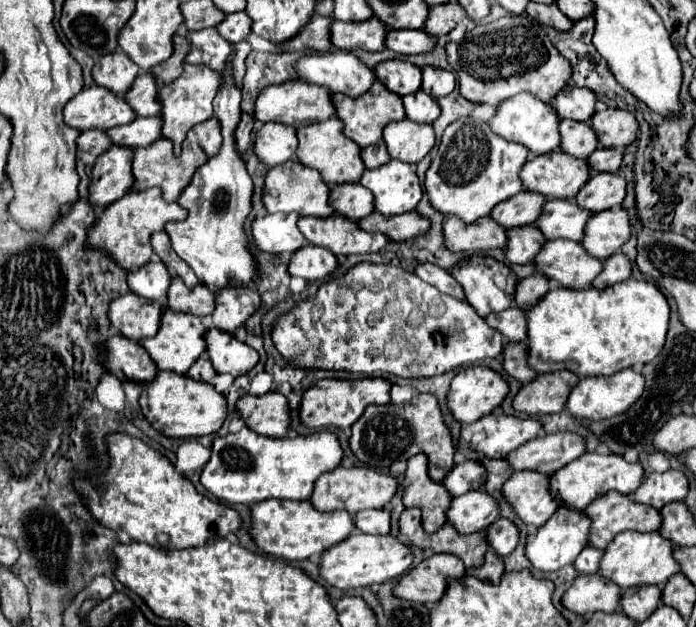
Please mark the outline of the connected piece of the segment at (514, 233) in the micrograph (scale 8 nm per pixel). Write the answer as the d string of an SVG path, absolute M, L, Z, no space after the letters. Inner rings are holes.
M523 225L507 229L507 259L511 263L531 263L539 249L547 243L545 235L537 225Z

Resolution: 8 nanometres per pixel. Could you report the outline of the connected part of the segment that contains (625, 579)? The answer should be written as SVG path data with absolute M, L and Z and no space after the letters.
M621 531L611 545L607 545L603 561L599 565L599 573L611 581L615 581L621 589L635 585L659 585L665 587L669 577L679 573L679 563L673 559L673 543L661 537L659 531L653 533L637 533L637 531Z

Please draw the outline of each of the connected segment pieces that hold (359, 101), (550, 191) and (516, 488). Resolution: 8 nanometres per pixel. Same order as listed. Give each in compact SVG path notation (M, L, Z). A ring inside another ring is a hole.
M375 81L371 85L371 89L359 97L347 97L343 93L335 93L333 97L333 105L337 109L339 119L345 125L345 133L347 137L351 137L359 147L367 147L367 145L375 145L383 139L383 129L393 123L393 121L401 121L405 119L405 109L403 109L403 101L399 95L391 93L383 83Z
M561 149L535 155L521 169L521 179L525 187L549 199L575 199L589 177L589 163Z
M515 471L503 485L503 495L527 525L541 527L559 509L551 493L551 475L537 471Z

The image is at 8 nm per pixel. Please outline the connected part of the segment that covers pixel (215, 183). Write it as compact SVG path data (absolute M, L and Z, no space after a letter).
M225 71L225 81L213 101L215 117L221 121L223 147L217 155L213 155L205 165L197 169L191 185L187 185L187 191L183 191L183 197L179 197L179 205L189 209L187 219L171 221L165 225L173 251L195 271L199 283L211 291L225 287L251 287L251 281L255 281L259 273L255 255L249 251L249 237L245 233L245 219L251 213L253 181L235 143L235 129L239 125L239 101L241 91L233 85L229 71Z

